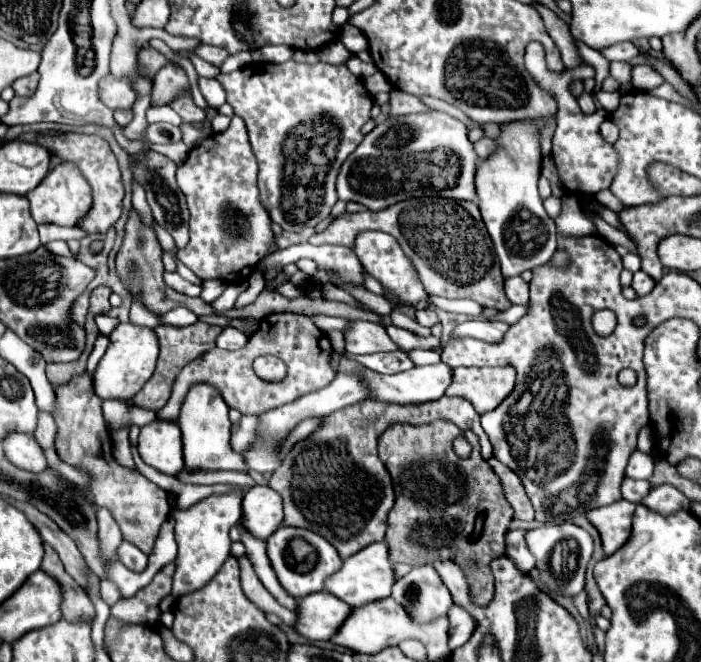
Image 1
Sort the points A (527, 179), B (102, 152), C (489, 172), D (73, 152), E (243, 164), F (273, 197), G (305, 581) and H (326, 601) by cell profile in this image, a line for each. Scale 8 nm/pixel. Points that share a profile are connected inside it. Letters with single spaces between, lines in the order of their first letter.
A C
B D
E
F
G
H

